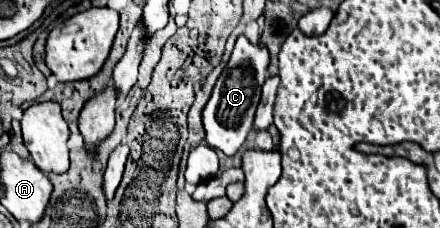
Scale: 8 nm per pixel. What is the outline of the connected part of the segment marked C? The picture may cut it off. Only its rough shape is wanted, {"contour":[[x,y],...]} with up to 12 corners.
{"contour":[[243,35],[203,109],[233,157],[253,129],[269,51]]}

